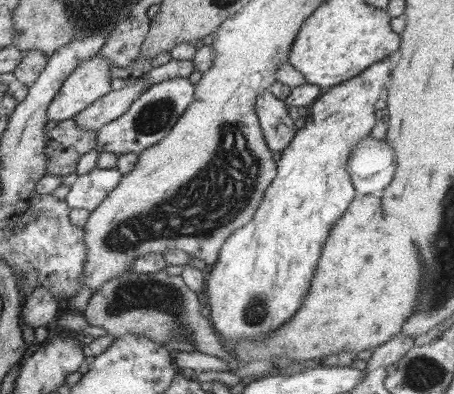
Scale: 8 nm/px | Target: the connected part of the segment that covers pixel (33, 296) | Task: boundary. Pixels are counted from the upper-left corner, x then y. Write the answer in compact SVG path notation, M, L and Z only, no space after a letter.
M38 285L22 305L20 322L25 322L33 328L47 326L51 320L55 320L56 315L60 314L58 306L60 306L58 299L42 285Z

